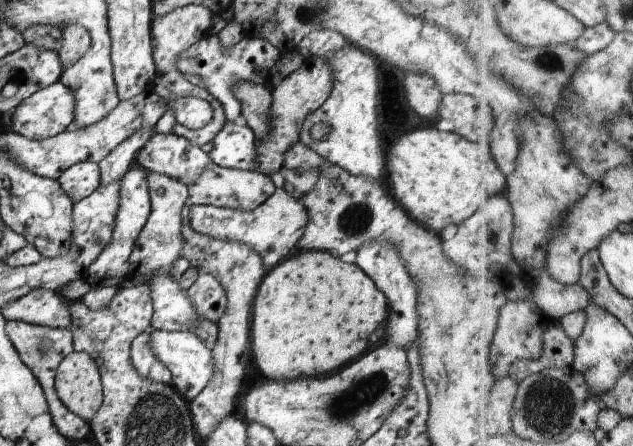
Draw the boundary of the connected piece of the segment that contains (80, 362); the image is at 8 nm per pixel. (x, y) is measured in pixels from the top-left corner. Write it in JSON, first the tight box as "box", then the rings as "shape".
{"box":[55,351,103,423],"shape":[[[72,351],[56,369],[55,389],[64,406],[87,423],[103,401],[101,374],[93,356]]]}

